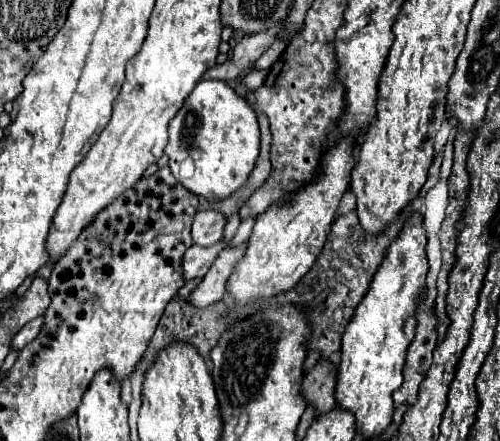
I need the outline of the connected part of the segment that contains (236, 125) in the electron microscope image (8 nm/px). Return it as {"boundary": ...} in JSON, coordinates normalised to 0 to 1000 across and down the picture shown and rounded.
{"boundary":[[[400,184],[388,197],[388,206],[372,220],[356,261],[340,274],[336,297],[340,297],[340,311],[328,338],[328,347],[340,356],[336,379],[344,383],[344,397],[356,406],[356,415],[364,397],[364,420],[380,438],[388,438],[396,451],[440,456],[440,451],[460,447],[468,433],[476,433],[496,410],[496,397],[504,392],[516,347],[520,347],[516,265],[496,238],[496,229],[480,224],[468,211],[468,202],[448,184]]]}

